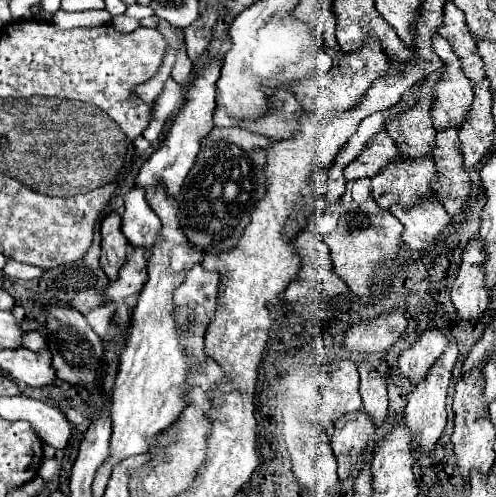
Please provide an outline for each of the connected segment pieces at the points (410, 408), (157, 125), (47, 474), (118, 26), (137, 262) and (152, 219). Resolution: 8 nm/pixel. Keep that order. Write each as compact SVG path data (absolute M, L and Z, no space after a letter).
M449 340L447 350L443 352L443 356L439 356L439 360L431 366L431 372L427 372L425 380L419 382L419 386L413 386L413 390L407 396L407 406L405 406L405 416L407 416L407 426L415 432L415 450L423 452L423 454L431 454L437 440L443 434L445 422L447 422L447 412L445 412L445 398L447 398L447 388L451 382L451 368L455 364L459 356L457 350L457 340Z
M167 80L163 86L163 92L157 96L157 100L153 102L151 108L151 120L149 126L145 128L143 136L149 142L155 142L163 130L163 124L169 120L171 114L175 114L179 110L179 106L183 104L183 88L175 84L175 80Z
M43 460L41 468L39 468L39 476L43 480L51 480L57 474L57 462L55 460Z
M123 14L123 16L111 18L111 20L109 20L109 26L111 26L113 30L117 30L117 32L132 32L140 27L140 23L138 20Z
M133 248L127 262L119 270L119 278L105 288L101 304L119 302L119 300L125 300L127 296L139 294L143 290L145 282L147 282L147 258L145 258L145 252L143 252L143 248Z
M135 186L125 194L125 214L123 214L123 234L127 236L129 244L133 246L145 246L151 250L157 242L159 232L159 218L151 210L145 198L145 190Z

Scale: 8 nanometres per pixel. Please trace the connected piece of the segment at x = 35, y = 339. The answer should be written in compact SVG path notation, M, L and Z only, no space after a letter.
M31 330L31 332L27 332L27 334L21 338L21 346L35 352L35 350L39 350L39 348L45 348L45 346L47 346L47 340L45 340L45 336L41 336L39 332Z

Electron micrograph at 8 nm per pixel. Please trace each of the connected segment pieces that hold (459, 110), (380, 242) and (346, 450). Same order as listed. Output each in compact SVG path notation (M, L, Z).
M439 34L431 36L431 44L435 54L443 60L443 76L435 84L435 108L431 108L431 118L435 120L435 128L459 126L465 120L465 112L471 108L473 92L471 80L463 74L461 62L453 54L447 40Z
M363 178L347 182L347 190L337 204L329 206L319 216L311 216L309 230L329 246L333 270L347 282L349 290L367 302L371 298L375 268L391 264L401 250L403 224L399 224L399 220L387 210L377 206L371 196L371 184L367 178Z
M351 412L351 416L343 416L343 420L335 422L335 432L331 436L331 448L337 458L339 480L351 476L357 464L363 460L365 448L371 448L375 426L371 424L371 416L367 412Z

